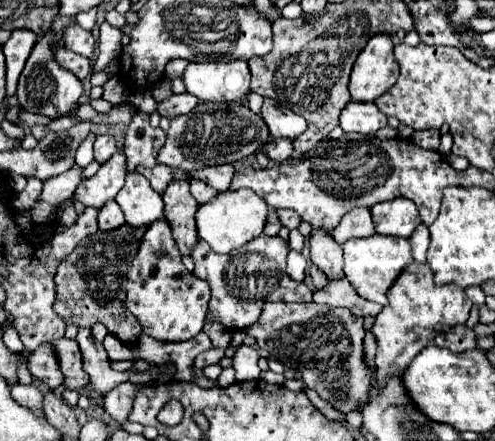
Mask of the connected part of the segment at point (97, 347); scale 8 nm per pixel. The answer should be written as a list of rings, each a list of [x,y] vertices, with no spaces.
[[[79,328],[77,342],[79,342],[81,354],[83,354],[83,370],[89,376],[89,384],[93,386],[95,392],[99,392],[103,396],[121,382],[151,384],[151,382],[159,380],[159,376],[161,376],[161,372],[157,372],[157,370],[137,372],[137,374],[133,374],[133,372],[115,372],[111,368],[107,352],[103,350],[103,344],[95,344],[95,338],[93,338],[91,330],[87,330],[87,328]]]

